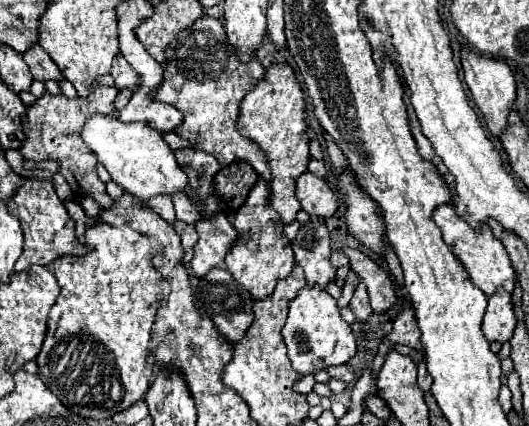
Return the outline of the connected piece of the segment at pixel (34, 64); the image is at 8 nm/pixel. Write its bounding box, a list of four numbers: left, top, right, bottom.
[24,45,64,81]

